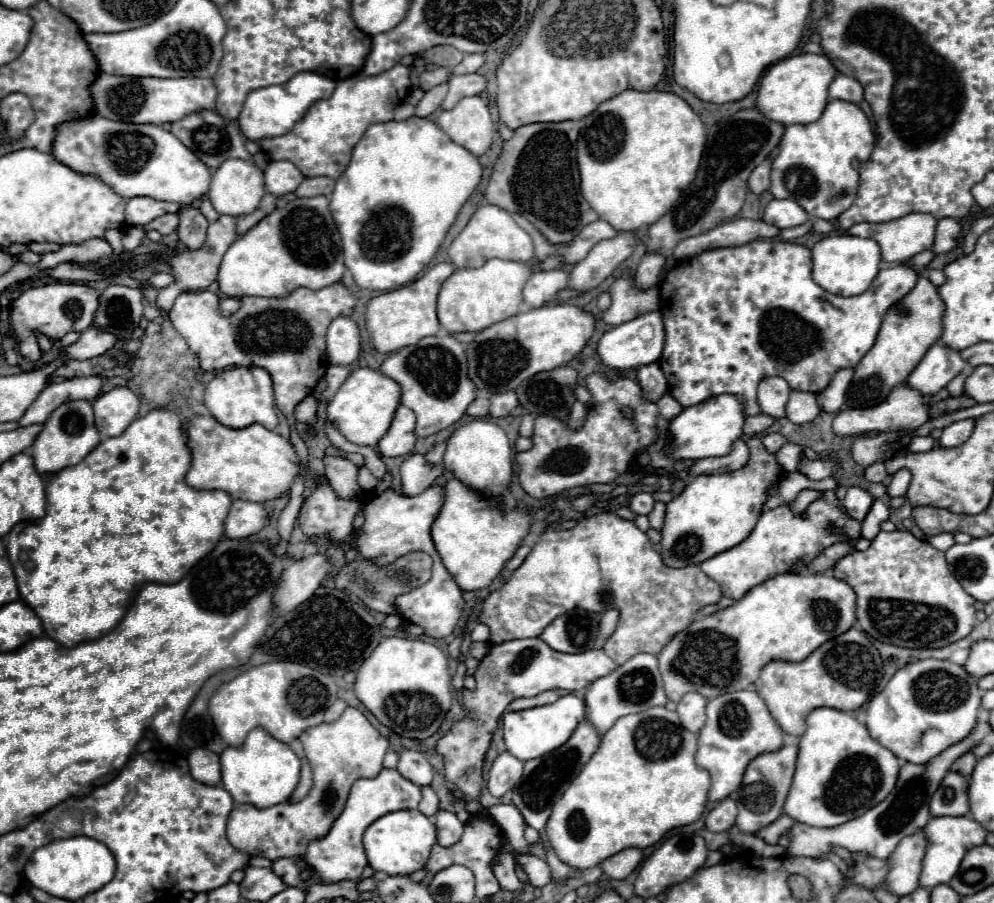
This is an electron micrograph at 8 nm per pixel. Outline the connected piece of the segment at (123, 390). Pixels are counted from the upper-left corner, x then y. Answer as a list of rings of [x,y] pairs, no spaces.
[[[114,387],[94,401],[96,429],[104,437],[120,435],[138,415],[140,399],[128,387]]]

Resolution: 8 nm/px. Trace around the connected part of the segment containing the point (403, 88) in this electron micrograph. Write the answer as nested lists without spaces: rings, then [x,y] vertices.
[[[402,63],[380,75],[356,75],[336,83],[334,93],[328,99],[316,101],[308,113],[294,125],[294,129],[280,137],[262,139],[260,147],[270,161],[292,161],[306,177],[330,177],[336,179],[348,167],[354,145],[360,141],[368,125],[380,121],[392,121],[394,109],[404,101],[410,91],[410,69]]]

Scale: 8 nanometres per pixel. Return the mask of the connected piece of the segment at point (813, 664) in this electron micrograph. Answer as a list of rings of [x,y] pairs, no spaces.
[[[858,627],[844,635],[826,641],[804,661],[770,661],[762,671],[754,689],[766,701],[768,711],[784,733],[800,737],[806,729],[806,717],[812,709],[832,707],[840,711],[854,711],[868,701],[882,679],[882,659],[878,649]]]

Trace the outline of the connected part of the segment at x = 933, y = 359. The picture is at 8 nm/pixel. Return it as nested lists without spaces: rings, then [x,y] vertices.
[[[934,343],[918,363],[918,367],[910,373],[906,383],[914,389],[920,389],[920,393],[924,395],[934,395],[968,367],[970,365],[960,357],[956,349]]]

